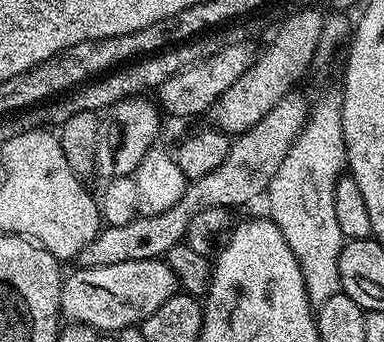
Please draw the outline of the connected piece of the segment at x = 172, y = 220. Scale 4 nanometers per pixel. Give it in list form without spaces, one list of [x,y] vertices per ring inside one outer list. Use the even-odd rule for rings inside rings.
[[[297,91],[288,93],[279,104],[271,107],[271,111],[267,111],[267,115],[263,115],[263,119],[259,123],[255,123],[255,127],[251,127],[245,133],[236,134],[229,142],[227,159],[223,159],[223,163],[215,171],[211,171],[211,175],[205,175],[203,179],[188,182],[182,198],[169,210],[150,217],[138,215],[134,221],[123,227],[105,225],[95,240],[82,251],[79,258],[80,264],[92,267],[94,265],[110,265],[111,263],[127,263],[128,261],[155,261],[164,258],[173,247],[184,242],[187,227],[191,223],[191,219],[195,219],[195,215],[199,215],[199,211],[232,210],[233,205],[249,205],[260,193],[261,196],[268,194],[271,179],[275,179],[275,171],[279,171],[279,163],[283,163],[283,155],[287,155],[287,151],[295,143],[295,139],[305,126],[307,101],[305,105],[304,99],[299,94],[300,92]]]

